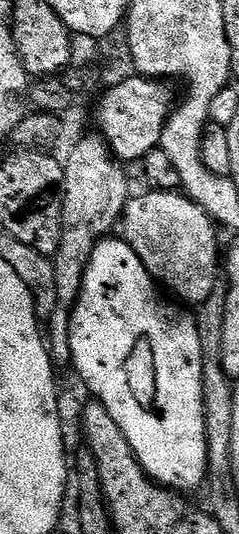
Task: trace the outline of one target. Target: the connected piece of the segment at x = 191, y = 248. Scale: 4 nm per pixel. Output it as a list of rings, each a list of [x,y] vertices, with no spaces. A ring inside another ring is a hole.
[[[146,192],[128,200],[121,218],[122,236],[137,251],[151,278],[168,294],[176,293],[180,302],[188,301],[183,302],[188,306],[209,300],[215,293],[215,284],[221,281],[221,245],[219,249],[216,222],[182,192]]]

